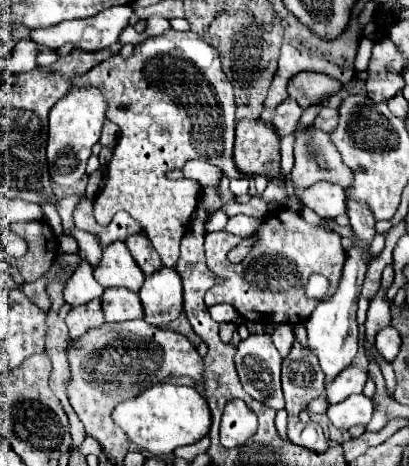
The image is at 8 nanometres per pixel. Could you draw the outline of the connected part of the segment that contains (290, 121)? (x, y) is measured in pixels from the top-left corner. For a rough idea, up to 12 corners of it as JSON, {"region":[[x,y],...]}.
{"region":[[287,98],[275,108],[271,124],[279,136],[295,130],[303,108]]}

